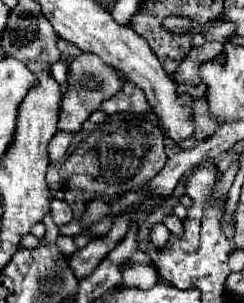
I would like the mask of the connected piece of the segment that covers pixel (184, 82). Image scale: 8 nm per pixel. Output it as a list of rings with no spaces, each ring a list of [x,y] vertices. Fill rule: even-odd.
[[[205,43],[203,47],[193,47],[187,57],[179,63],[177,71],[173,73],[173,79],[177,83],[177,93],[179,95],[189,95],[193,99],[201,99],[207,91],[205,81],[199,75],[199,67],[205,61],[213,61],[223,55],[223,45],[221,43]]]

